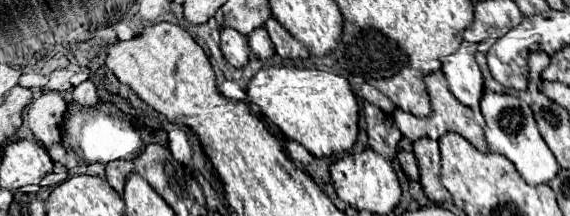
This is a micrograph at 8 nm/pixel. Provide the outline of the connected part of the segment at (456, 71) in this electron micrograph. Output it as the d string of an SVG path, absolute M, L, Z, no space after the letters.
M461 42L459 50L455 54L441 58L441 72L447 78L451 94L471 110L479 115L478 124L485 125L480 113L480 100L483 96L483 76L475 62L475 50L477 44L473 42Z

